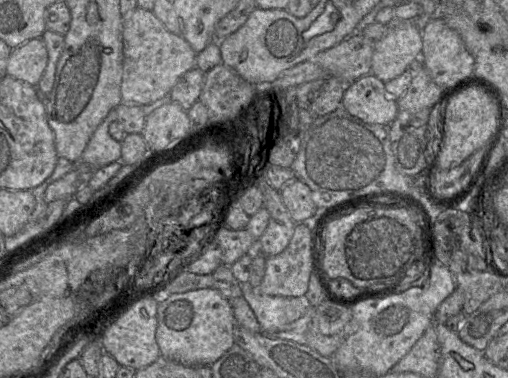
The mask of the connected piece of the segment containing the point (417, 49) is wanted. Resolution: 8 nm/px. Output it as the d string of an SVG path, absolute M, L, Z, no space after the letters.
M399 27L375 42L371 73L384 83L393 80L420 59L421 51L421 29Z

